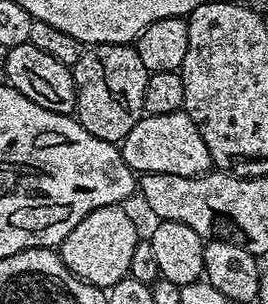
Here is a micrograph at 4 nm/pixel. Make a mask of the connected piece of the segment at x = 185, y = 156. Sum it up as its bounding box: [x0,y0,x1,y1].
[121,111,213,176]

